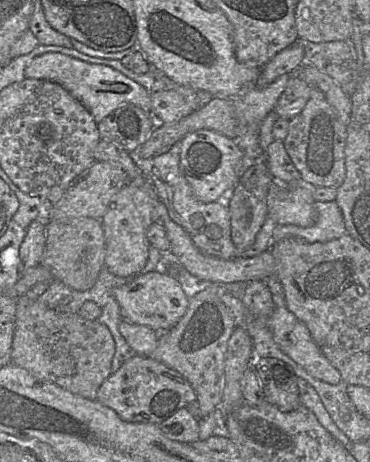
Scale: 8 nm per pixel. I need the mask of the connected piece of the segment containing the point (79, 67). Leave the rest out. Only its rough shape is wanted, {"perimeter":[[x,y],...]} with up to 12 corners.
{"perimeter":[[57,52],[25,77],[59,83],[96,123],[127,103],[151,112],[150,93],[108,66]]}

